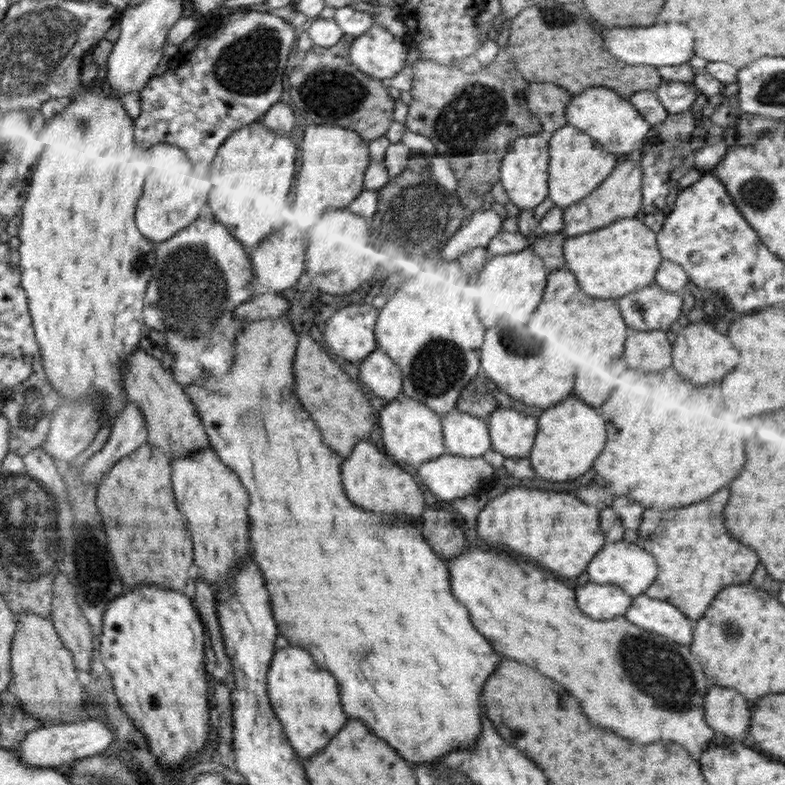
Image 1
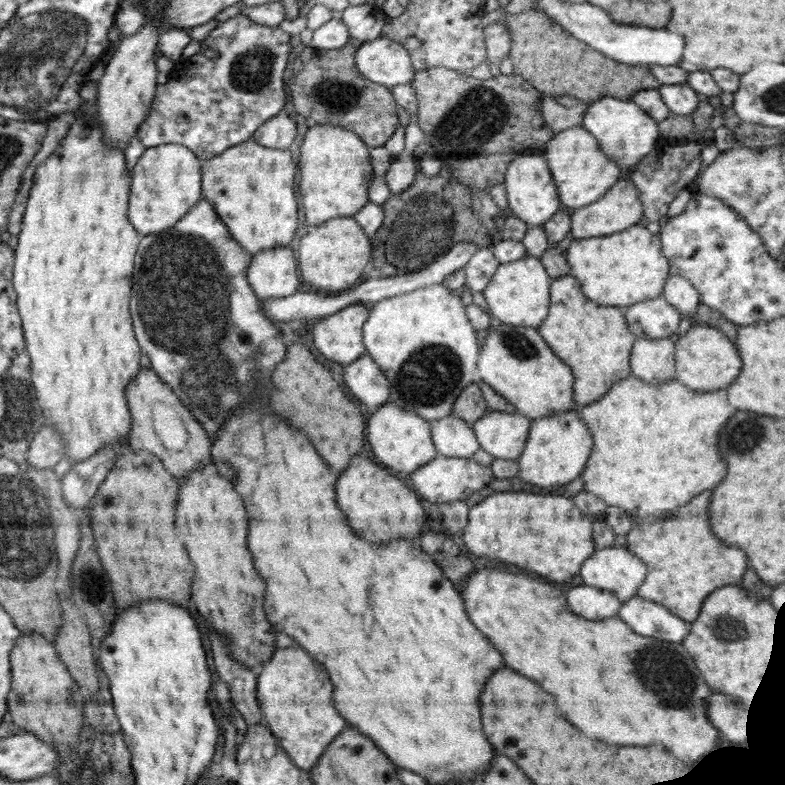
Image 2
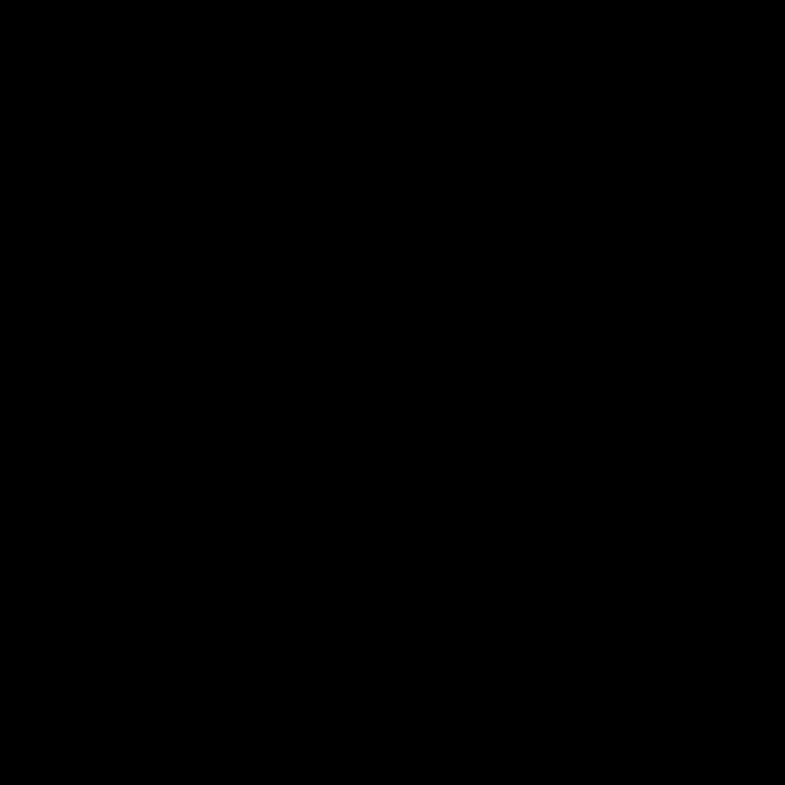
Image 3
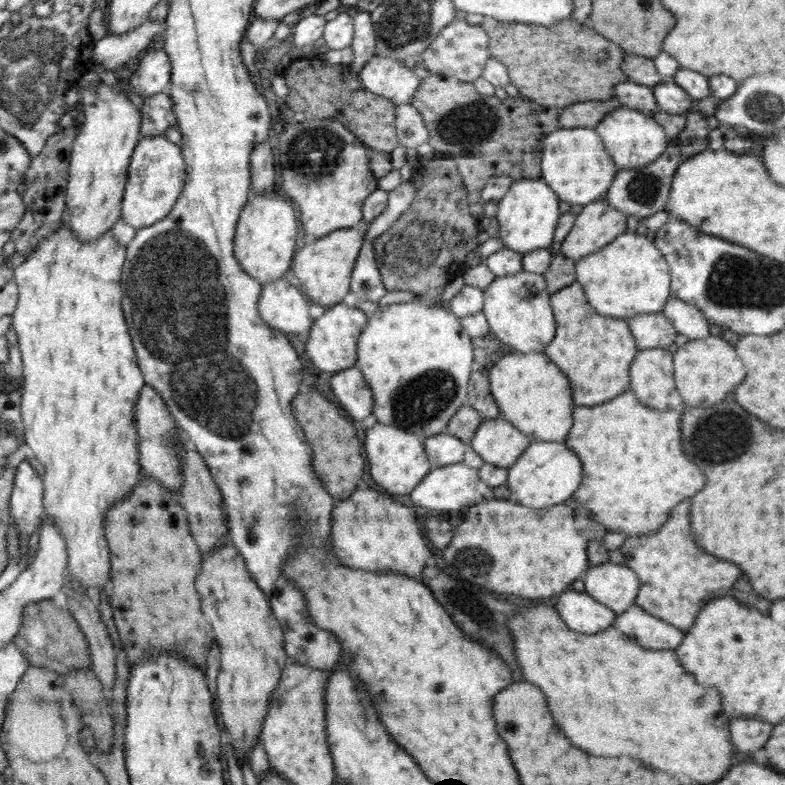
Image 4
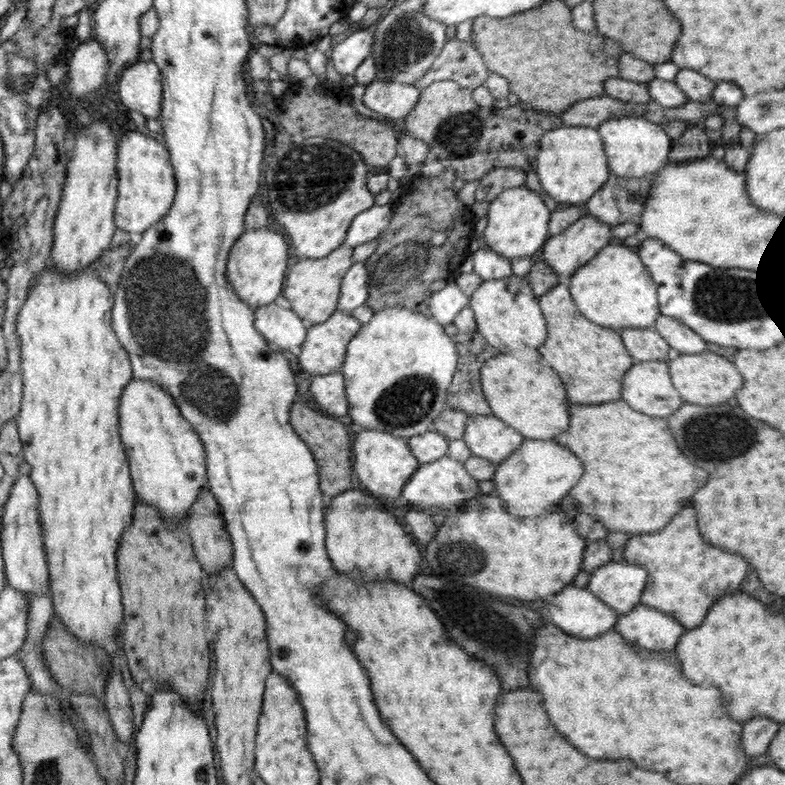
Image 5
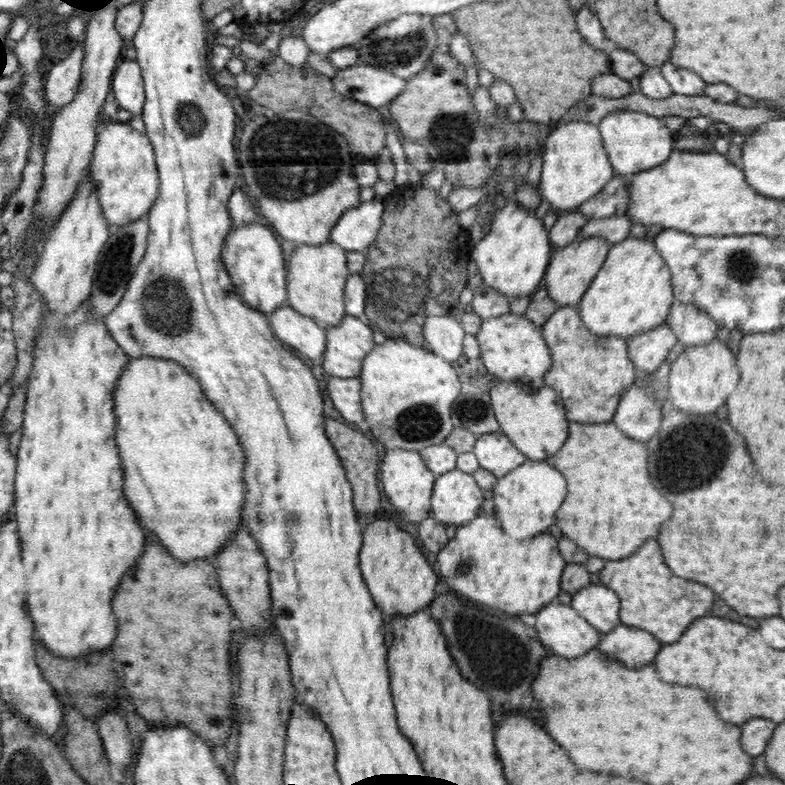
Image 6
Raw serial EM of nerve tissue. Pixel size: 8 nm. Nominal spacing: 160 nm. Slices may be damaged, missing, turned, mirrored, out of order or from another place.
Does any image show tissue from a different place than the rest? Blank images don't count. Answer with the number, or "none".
none

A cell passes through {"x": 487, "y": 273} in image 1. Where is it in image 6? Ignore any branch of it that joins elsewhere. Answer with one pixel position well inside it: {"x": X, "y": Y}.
{"x": 510, "y": 347}

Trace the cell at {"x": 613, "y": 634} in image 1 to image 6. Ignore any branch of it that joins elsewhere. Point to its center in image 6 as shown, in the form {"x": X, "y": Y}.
{"x": 622, "y": 720}

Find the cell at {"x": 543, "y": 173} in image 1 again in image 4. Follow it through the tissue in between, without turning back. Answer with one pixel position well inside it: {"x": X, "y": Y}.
{"x": 528, "y": 215}

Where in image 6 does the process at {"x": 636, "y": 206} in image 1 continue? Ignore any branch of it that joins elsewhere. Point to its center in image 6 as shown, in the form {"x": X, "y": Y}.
{"x": 572, "y": 269}

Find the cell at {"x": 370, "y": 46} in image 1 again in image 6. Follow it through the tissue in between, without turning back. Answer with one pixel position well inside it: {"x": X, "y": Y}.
{"x": 362, "y": 83}

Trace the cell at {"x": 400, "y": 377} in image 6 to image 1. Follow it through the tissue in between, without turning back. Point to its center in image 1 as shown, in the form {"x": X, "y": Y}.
{"x": 430, "y": 328}

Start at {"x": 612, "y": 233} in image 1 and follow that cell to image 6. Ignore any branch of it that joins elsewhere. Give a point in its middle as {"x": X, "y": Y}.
{"x": 628, "y": 293}

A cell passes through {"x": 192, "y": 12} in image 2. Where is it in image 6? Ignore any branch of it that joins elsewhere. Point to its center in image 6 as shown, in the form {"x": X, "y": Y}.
{"x": 62, "y": 83}

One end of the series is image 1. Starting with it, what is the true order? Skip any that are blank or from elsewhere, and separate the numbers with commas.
1, 2, 4, 5, 6

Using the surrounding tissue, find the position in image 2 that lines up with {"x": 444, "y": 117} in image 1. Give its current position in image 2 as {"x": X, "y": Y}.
{"x": 450, "y": 119}

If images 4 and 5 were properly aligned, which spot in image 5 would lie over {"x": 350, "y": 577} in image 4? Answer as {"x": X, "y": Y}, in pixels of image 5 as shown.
{"x": 338, "y": 567}

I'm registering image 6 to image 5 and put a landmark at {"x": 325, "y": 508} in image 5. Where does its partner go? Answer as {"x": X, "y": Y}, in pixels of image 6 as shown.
{"x": 359, "y": 518}

